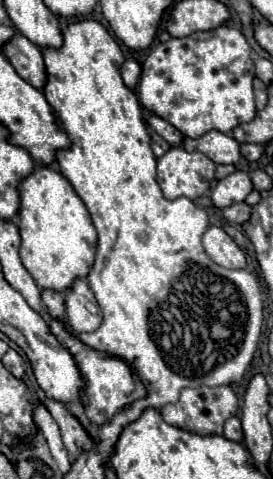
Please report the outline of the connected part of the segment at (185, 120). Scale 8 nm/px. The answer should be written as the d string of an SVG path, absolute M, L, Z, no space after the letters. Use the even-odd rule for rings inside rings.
M220 26L154 46L142 66L138 98L146 110L176 126L184 136L200 138L208 130L232 132L256 116L252 80L250 44L240 30Z

